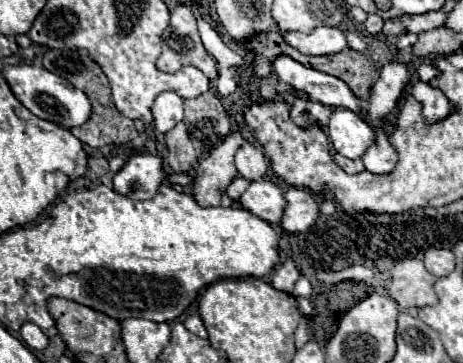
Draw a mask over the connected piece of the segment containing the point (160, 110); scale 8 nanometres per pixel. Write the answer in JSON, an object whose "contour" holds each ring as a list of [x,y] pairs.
{"contour":[[[162,92],[152,106],[152,114],[158,132],[172,130],[184,118],[182,98],[176,92]]]}

